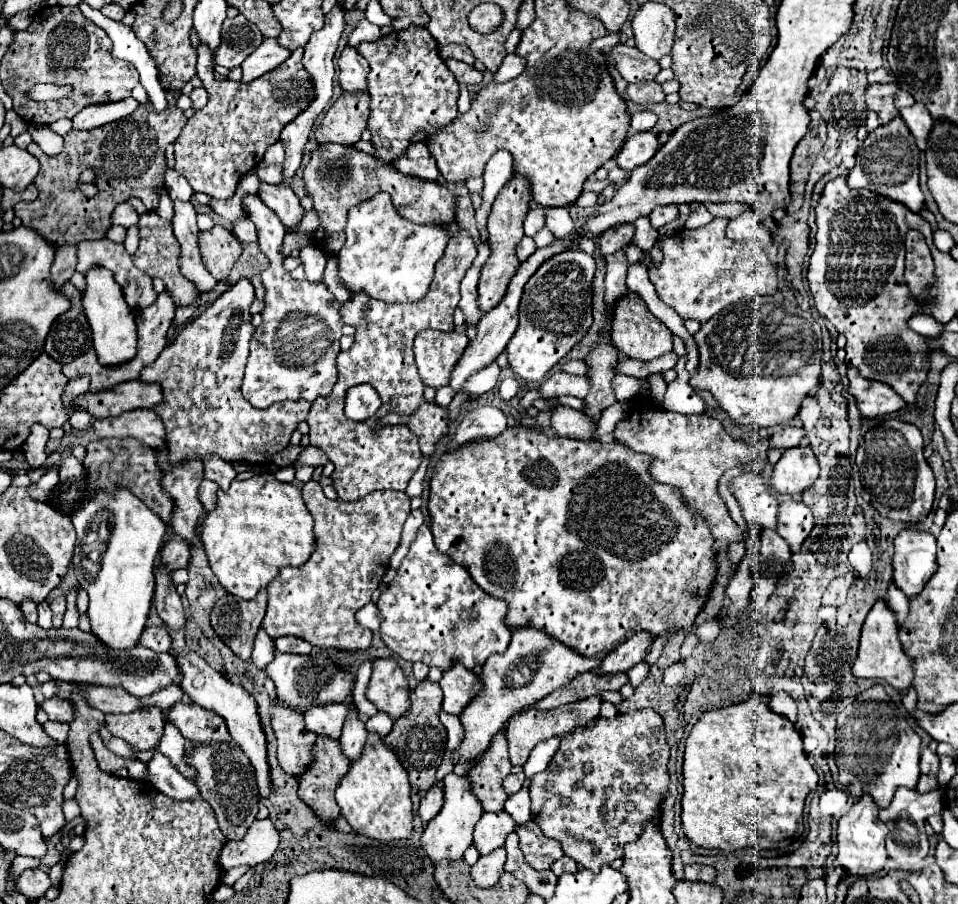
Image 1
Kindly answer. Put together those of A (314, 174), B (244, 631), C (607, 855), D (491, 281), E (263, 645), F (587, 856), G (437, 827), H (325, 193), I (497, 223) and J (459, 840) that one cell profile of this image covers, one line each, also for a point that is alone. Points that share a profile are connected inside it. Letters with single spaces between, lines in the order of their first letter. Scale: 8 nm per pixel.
A H
B
C F
D I
E
G J

